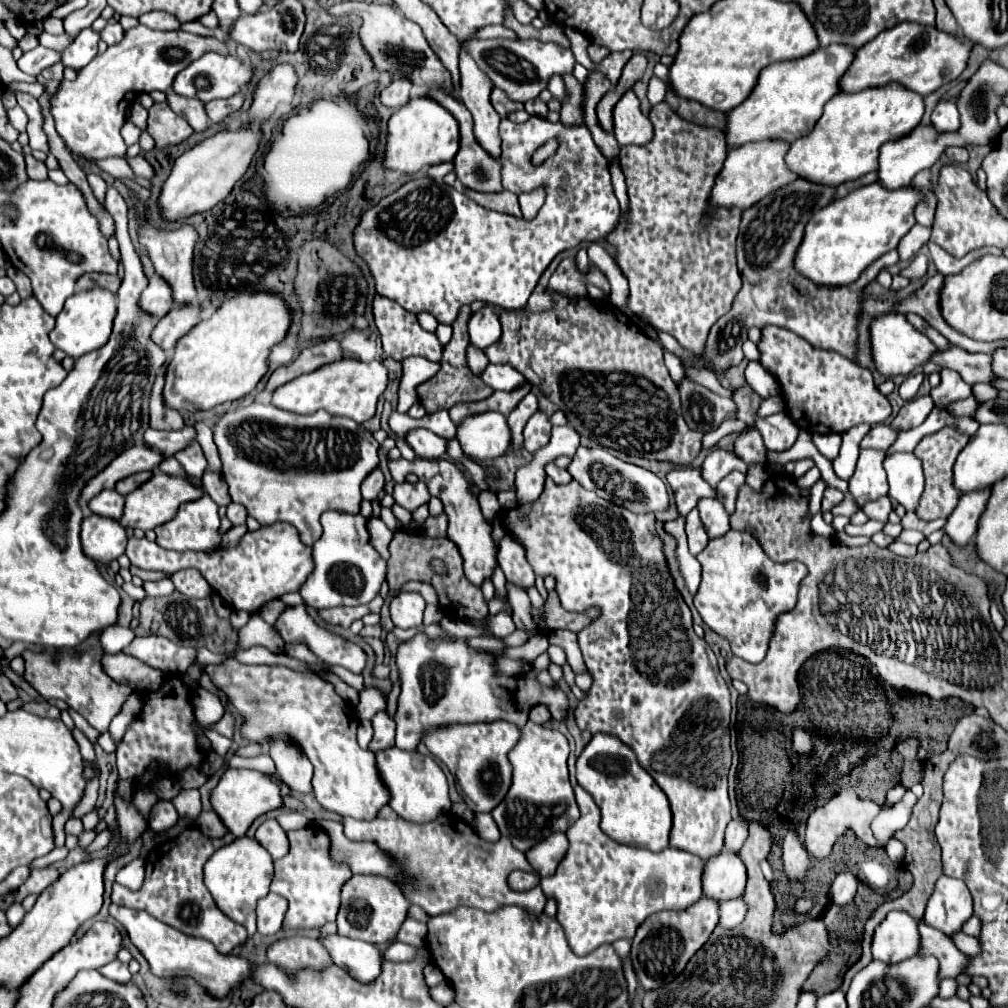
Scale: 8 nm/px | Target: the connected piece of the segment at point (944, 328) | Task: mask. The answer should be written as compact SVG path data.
M935 275L929 277L925 287L919 289L917 293L913 293L907 301L903 301L897 307L897 313L917 313L921 315L931 327L935 327L941 335L945 335L953 347L961 347L967 351L983 351L983 353L993 353L997 347L1001 347L999 343L981 343L981 341L973 341L971 337L963 335L961 331L953 329L941 315L941 307L939 307L939 291L943 287L943 275Z

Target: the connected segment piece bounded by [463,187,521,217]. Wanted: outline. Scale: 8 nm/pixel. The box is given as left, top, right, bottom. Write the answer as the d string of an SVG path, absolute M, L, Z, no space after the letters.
M463 187L463 193L467 197L471 197L475 203L479 203L481 207L499 211L499 213L507 213L513 217L521 217L519 211L519 203L517 203L517 195L509 193L509 191L499 191L499 193L479 193L479 191L471 191L467 187Z

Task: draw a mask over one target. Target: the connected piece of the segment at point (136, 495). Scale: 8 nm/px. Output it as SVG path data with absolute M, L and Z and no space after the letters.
M155 469L149 481L145 481L135 491L131 491L131 493L125 495L125 509L123 509L123 517L119 519L119 523L125 529L151 531L157 525L163 525L165 521L169 521L177 513L177 507L181 503L195 501L201 495L203 495L203 489L191 485L187 479L183 479L183 477L169 477L169 475L161 473L159 469Z

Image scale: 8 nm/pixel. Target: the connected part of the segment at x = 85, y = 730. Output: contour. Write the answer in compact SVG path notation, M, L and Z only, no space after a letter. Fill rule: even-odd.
M69 709L69 715L71 715L71 719L75 721L75 727L77 727L77 729L79 729L79 731L89 739L89 741L95 743L97 737L99 737L99 731L95 731L95 729L93 729L93 727L91 727L91 725L89 725L89 723L79 715L79 713L73 713L73 711Z

